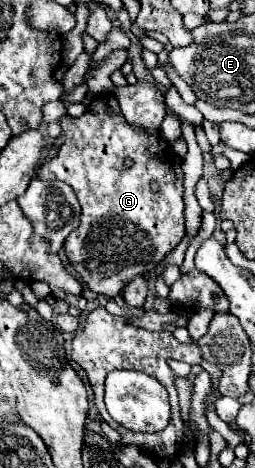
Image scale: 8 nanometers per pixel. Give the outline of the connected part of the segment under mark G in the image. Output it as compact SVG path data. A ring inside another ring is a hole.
M99 93L93 97L91 105L85 109L81 117L63 115L61 119L65 143L59 147L57 157L47 159L39 169L39 179L59 179L69 183L77 199L81 203L81 225L69 239L65 239L65 253L81 279L89 285L93 293L105 297L117 297L125 283L133 279L133 275L149 273L155 265L175 247L185 235L185 219L183 219L183 171L181 157L177 157L169 143L153 139L137 131L135 127L127 127L125 117L119 111L119 103L113 93ZM131 157L135 161L133 167L123 167L123 159ZM157 181L159 191L153 193L149 183Z

